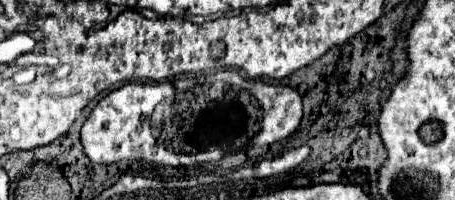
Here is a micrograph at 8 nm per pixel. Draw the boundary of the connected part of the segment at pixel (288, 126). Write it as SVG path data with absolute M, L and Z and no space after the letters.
M253 82L249 90L253 90L257 100L261 100L261 110L265 112L265 128L261 128L253 144L270 146L298 130L303 117L303 103L297 90L291 86L267 82Z

